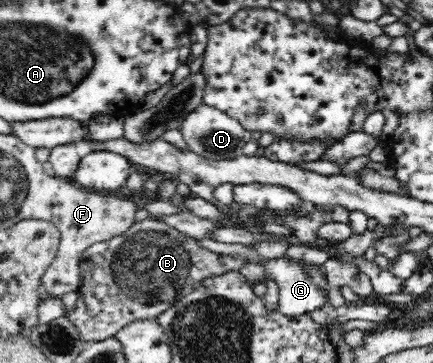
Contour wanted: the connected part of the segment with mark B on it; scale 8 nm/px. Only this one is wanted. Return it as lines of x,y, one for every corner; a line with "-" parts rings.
158,219
134,222
128,231
105,242
94,244
80,253
80,286
76,293
78,300
67,319
77,328
78,340
88,344
99,342
118,334
122,327
141,320
156,320
168,307
185,297
211,276
222,276
236,272
244,264
241,259
220,257
196,244
194,238
171,228

